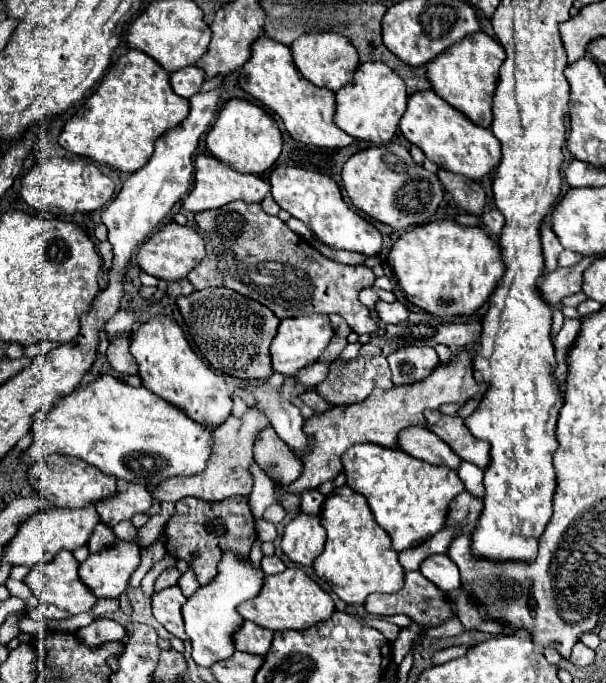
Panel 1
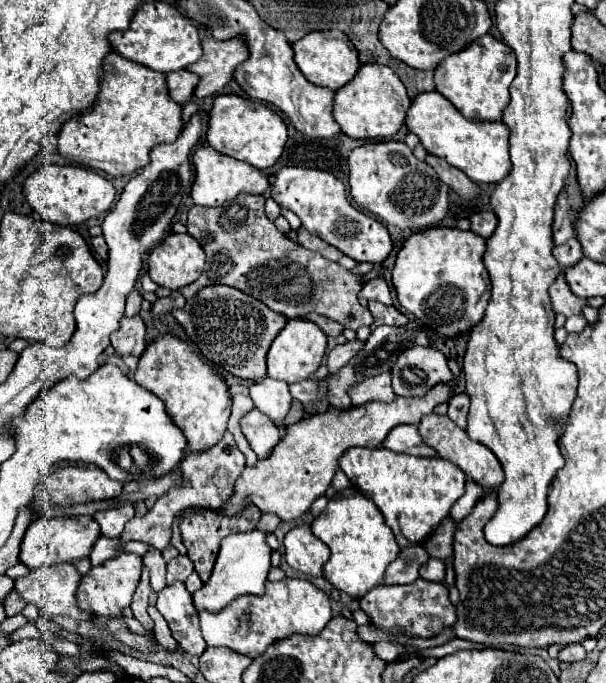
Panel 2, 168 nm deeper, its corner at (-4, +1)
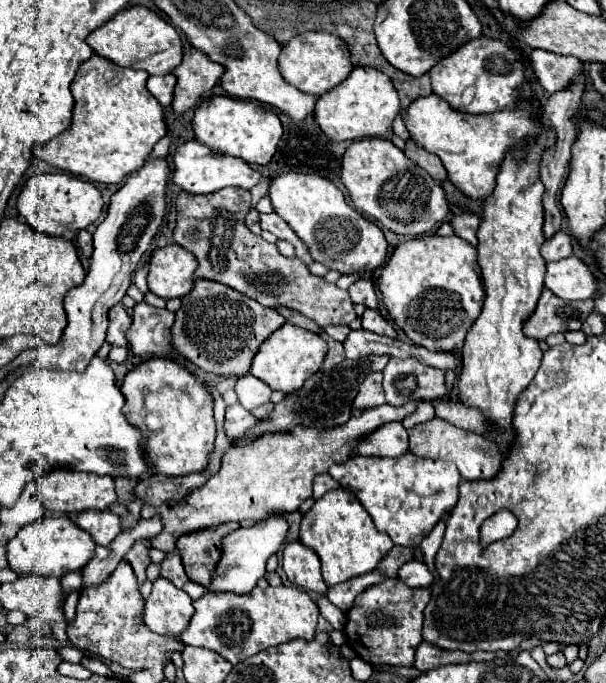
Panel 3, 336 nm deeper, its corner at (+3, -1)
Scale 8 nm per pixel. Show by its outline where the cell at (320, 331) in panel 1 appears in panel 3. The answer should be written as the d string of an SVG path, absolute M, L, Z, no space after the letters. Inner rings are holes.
M285 323L259 347L251 365L251 375L265 381L273 391L291 393L303 387L303 383L319 371L325 355L327 355L327 343L317 333Z

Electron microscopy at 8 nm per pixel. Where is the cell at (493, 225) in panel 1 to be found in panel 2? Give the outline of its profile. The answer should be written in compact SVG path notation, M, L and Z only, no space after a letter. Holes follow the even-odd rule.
M478 211L478 213L470 215L468 219L470 219L470 229L484 239L488 239L494 233L496 223L498 223L496 215L492 211Z

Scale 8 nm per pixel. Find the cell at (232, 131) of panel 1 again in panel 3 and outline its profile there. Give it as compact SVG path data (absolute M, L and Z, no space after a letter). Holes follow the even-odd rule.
M211 95L195 109L193 131L199 143L211 147L215 153L239 157L249 165L267 165L277 151L277 143L283 135L281 121L275 111L255 103L233 99L225 95Z

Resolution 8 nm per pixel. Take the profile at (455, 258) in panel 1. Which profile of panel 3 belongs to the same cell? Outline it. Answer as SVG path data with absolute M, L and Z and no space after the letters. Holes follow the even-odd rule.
M423 235L401 243L383 267L383 273L379 277L379 289L383 295L383 303L395 323L407 333L407 337L415 345L421 345L429 351L459 351L463 347L467 331L479 317L485 299L477 265L477 249L457 235Z

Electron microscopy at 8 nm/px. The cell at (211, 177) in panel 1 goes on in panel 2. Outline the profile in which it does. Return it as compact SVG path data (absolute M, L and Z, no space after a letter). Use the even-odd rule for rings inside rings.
M210 145L198 147L192 155L192 163L194 163L194 183L192 183L190 195L196 205L216 207L216 205L222 205L224 201L234 199L238 193L262 195L270 187L268 175L264 171L258 171L256 167L252 167L248 163L242 163L238 159L222 155L216 149L212 149Z

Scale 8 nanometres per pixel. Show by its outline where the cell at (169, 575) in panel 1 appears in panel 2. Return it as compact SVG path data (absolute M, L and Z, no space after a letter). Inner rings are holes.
M178 555L178 557L174 557L174 561L168 563L168 583L186 581L192 571L194 571L194 567L192 567L190 557L188 555Z

